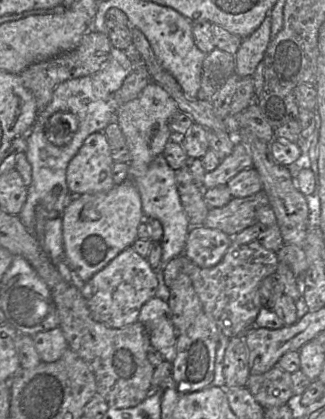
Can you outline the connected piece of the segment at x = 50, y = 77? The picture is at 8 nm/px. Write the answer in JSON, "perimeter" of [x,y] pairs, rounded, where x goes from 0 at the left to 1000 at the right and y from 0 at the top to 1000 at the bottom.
{"perimeter":[[[274,72],[225,122],[148,146],[92,155],[68,172],[71,203],[102,224],[111,239],[114,277],[157,243],[166,212],[188,198],[246,184],[295,177],[332,150],[342,129],[342,103],[332,81]]]}

